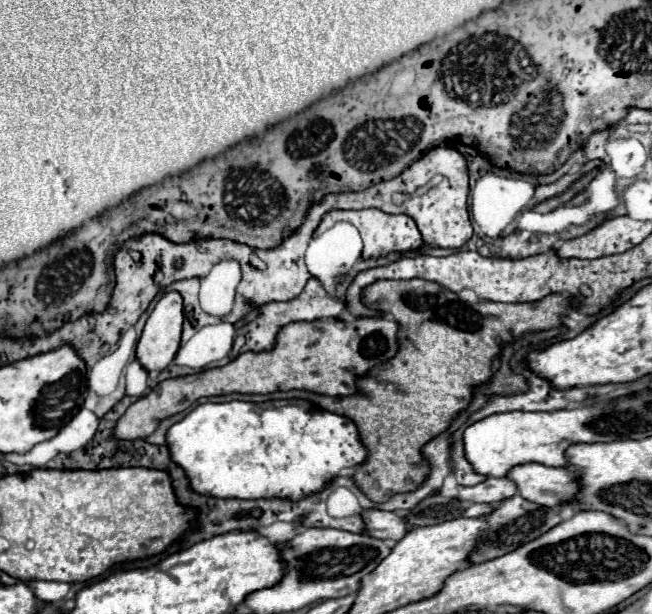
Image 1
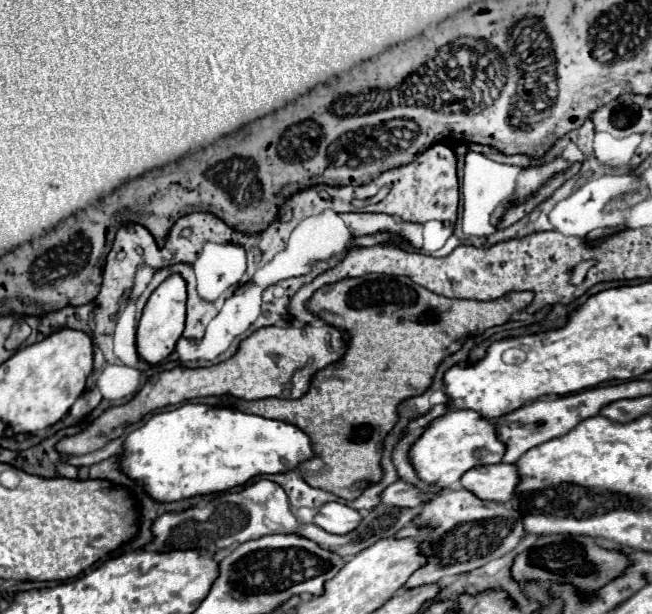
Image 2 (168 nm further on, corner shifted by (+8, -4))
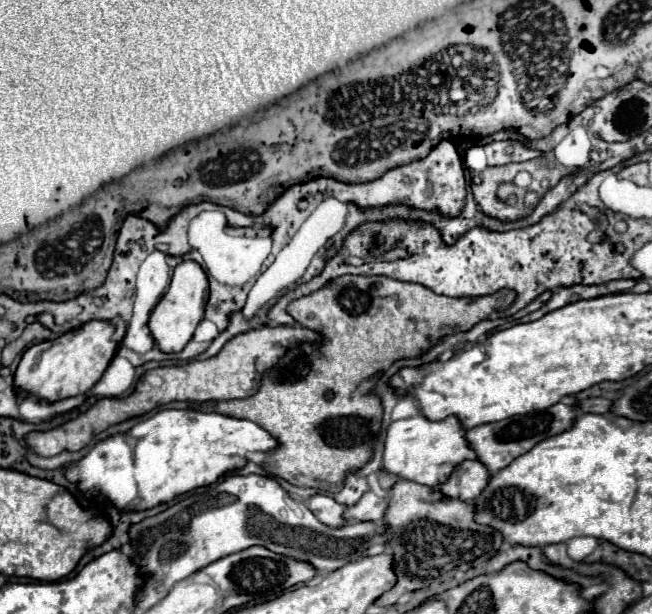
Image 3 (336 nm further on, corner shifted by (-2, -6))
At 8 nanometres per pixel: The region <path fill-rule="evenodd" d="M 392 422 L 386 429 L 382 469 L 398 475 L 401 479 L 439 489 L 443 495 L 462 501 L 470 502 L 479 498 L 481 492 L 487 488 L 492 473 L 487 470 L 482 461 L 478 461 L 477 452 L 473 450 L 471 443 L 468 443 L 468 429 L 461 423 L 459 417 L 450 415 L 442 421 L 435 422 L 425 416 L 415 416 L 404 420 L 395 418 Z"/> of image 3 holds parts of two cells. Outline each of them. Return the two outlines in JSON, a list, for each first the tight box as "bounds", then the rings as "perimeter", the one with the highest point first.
[{"bounds":[382,415,478,488],"perimeter":[[[450,415],[439,422],[430,421],[425,416],[415,416],[404,420],[395,418],[392,422],[386,429],[382,469],[398,475],[401,479],[415,481],[416,483],[421,483],[421,485],[436,488],[438,485],[446,483],[453,475],[456,467],[461,465],[463,461],[478,460],[477,452],[473,450],[471,443],[468,443],[468,429],[461,423],[459,417],[455,415]]]},{"bounds":[438,460,491,501],"perimeter":[[[467,460],[456,467],[451,478],[438,485],[443,495],[453,499],[468,501],[479,498],[481,492],[487,488],[491,474],[482,461]]]}]

